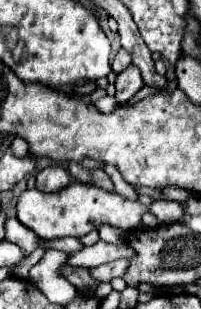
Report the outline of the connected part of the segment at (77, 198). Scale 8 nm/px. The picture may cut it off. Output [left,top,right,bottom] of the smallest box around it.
[16,182,184,240]

